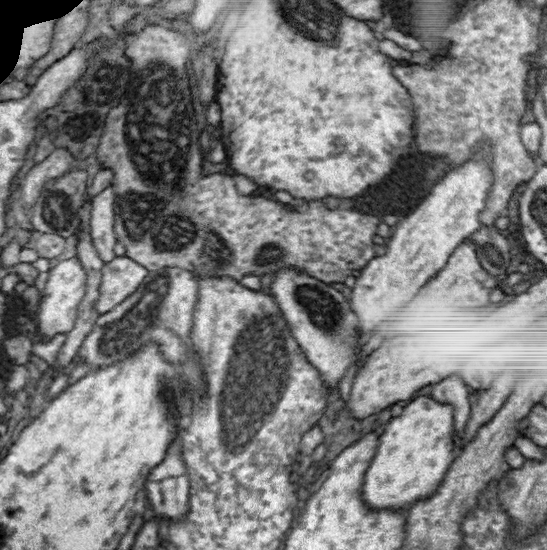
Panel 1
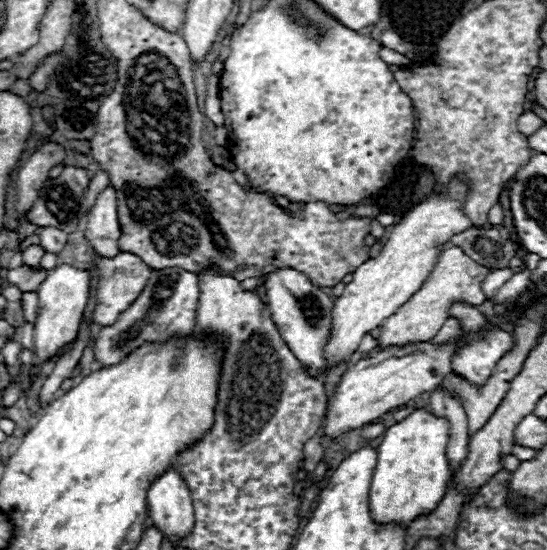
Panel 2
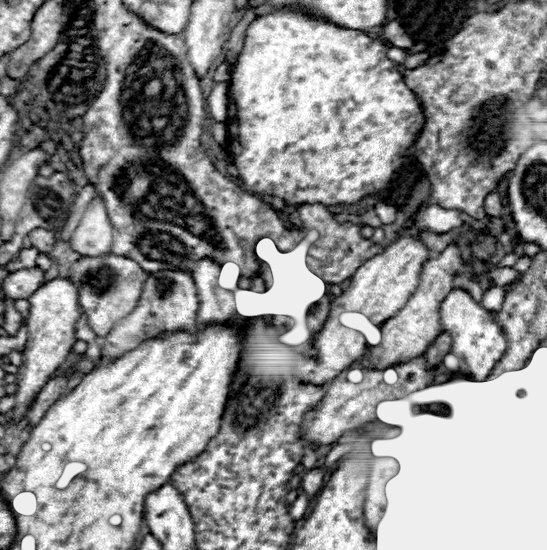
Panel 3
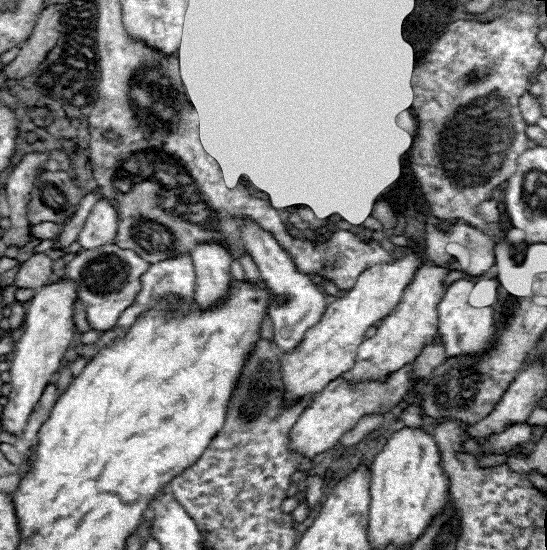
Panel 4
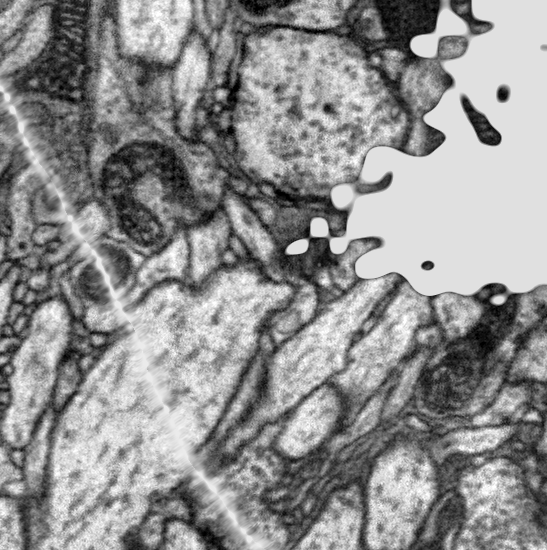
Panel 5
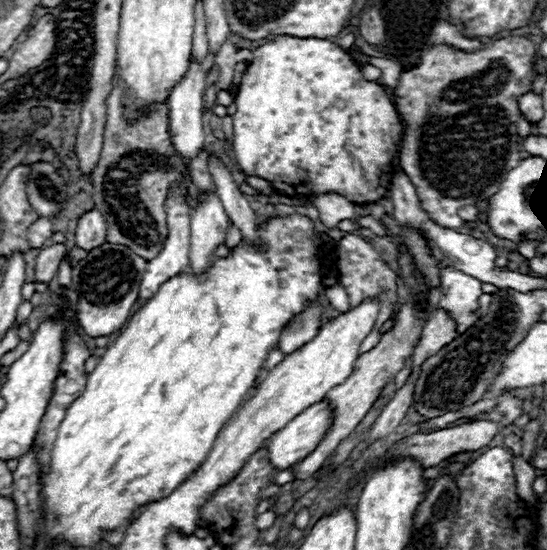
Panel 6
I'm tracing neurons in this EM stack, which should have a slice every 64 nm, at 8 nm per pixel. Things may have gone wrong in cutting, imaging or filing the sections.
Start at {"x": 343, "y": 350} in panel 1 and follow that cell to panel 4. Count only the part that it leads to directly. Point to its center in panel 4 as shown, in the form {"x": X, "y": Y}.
{"x": 302, "y": 305}

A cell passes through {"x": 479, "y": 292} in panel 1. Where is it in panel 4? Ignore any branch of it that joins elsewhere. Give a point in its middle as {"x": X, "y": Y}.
{"x": 404, "y": 333}

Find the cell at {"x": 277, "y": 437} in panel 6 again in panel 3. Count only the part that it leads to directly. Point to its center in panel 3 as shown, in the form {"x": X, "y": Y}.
{"x": 357, "y": 396}

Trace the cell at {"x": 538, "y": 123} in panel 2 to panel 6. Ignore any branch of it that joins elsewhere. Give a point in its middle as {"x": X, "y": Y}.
{"x": 530, "y": 104}

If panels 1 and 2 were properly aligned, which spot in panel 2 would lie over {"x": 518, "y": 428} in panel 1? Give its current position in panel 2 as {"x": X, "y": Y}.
{"x": 515, "y": 432}

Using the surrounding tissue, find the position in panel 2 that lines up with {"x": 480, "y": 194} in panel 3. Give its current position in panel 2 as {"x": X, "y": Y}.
{"x": 480, "y": 204}

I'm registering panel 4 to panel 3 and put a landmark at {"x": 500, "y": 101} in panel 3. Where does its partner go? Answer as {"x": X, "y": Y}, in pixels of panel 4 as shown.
{"x": 492, "y": 107}

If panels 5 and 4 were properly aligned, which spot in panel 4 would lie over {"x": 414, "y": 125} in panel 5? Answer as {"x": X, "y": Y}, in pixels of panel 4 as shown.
{"x": 418, "y": 130}

